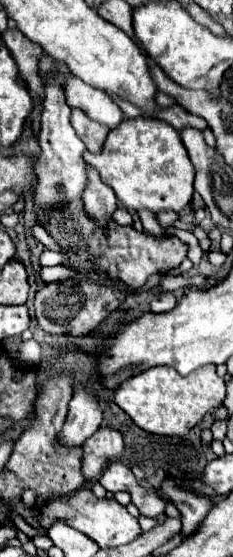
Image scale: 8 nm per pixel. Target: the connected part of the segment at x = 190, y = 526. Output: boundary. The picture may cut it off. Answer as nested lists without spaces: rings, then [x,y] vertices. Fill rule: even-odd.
[[[165,478],[161,484],[161,490],[175,504],[175,508],[181,512],[183,536],[187,538],[189,534],[193,534],[197,530],[197,524],[201,524],[201,518],[207,516],[211,502],[201,496],[193,496],[193,492],[181,488],[173,478]]]

